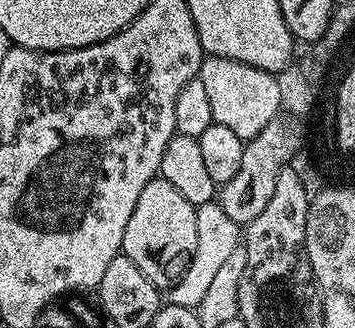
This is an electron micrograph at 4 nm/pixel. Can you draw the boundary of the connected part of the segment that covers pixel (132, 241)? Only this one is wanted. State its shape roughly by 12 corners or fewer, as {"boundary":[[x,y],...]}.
{"boundary":[[168,180],[144,185],[121,254],[160,289],[197,248],[197,213]]}

